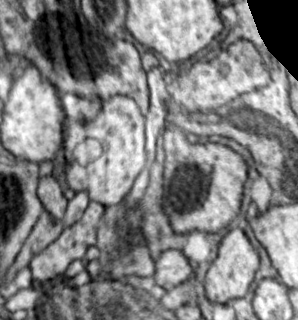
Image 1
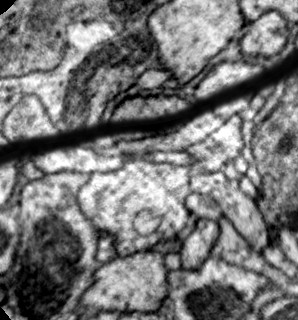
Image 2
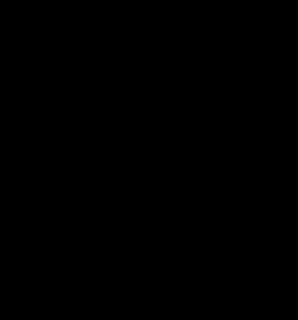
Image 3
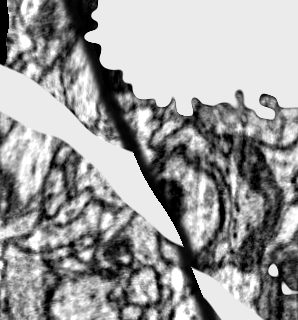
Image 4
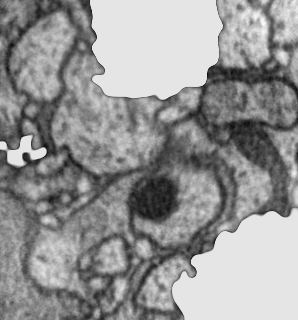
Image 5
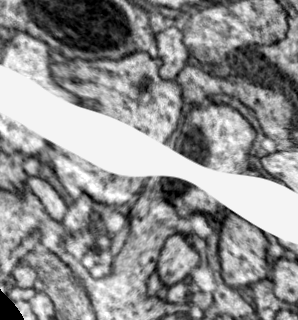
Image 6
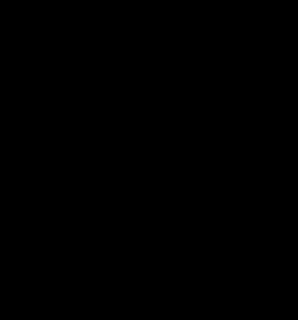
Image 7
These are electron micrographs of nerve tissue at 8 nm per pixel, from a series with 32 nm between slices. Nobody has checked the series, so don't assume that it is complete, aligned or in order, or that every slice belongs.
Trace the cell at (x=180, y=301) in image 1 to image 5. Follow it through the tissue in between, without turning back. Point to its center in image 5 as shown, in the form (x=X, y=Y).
(x=98, y=285)

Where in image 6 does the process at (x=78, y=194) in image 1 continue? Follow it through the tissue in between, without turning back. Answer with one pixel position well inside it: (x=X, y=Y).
(x=78, y=216)

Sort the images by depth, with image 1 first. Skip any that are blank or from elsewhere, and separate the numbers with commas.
1, 2, 4, 5, 6

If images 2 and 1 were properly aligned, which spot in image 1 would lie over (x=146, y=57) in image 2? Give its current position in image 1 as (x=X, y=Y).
(x=284, y=191)

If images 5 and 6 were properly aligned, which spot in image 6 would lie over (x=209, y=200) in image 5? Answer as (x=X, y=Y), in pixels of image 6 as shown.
(x=239, y=126)

